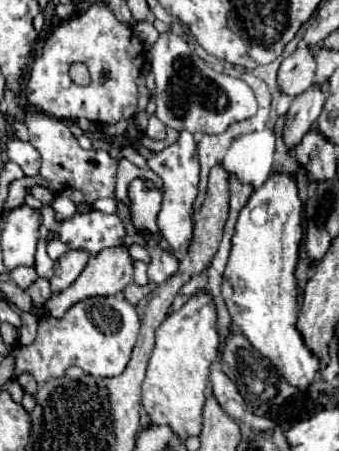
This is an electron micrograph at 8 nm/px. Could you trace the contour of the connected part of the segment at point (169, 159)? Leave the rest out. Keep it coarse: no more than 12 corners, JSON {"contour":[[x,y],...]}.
{"contour":[[196,141],[176,143],[146,163],[164,179],[158,227],[174,251],[192,239],[198,195]]}

